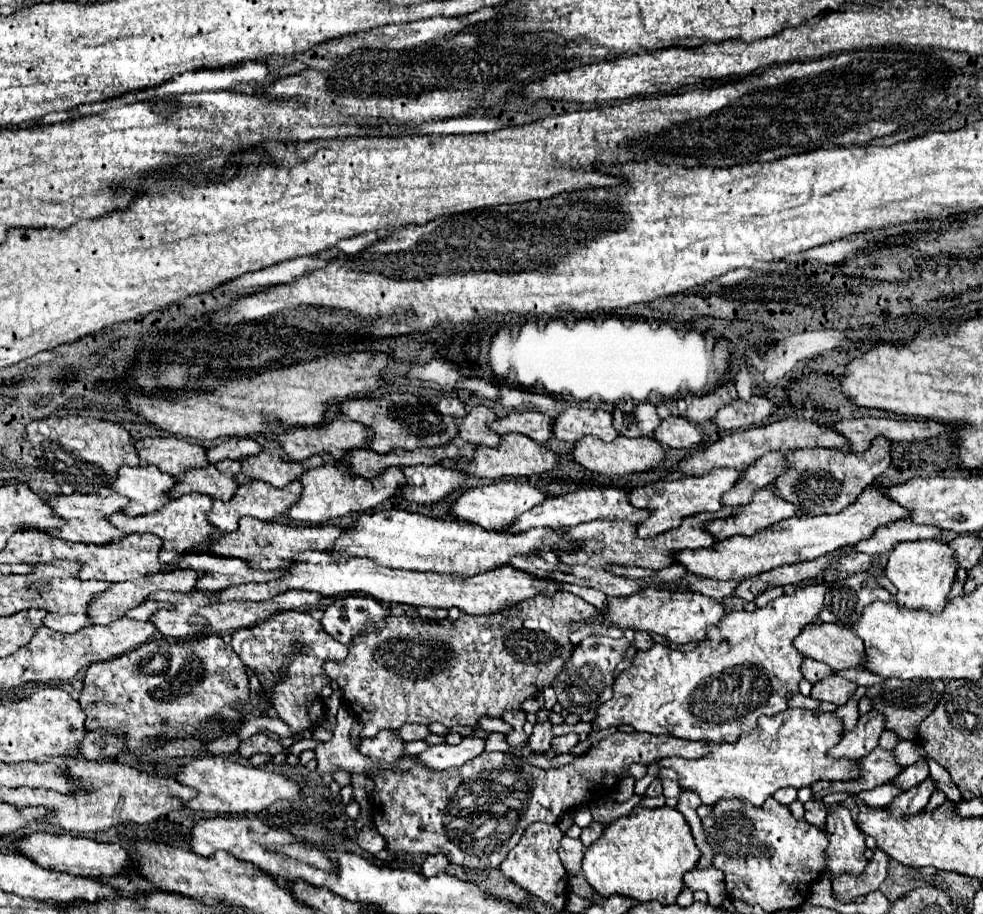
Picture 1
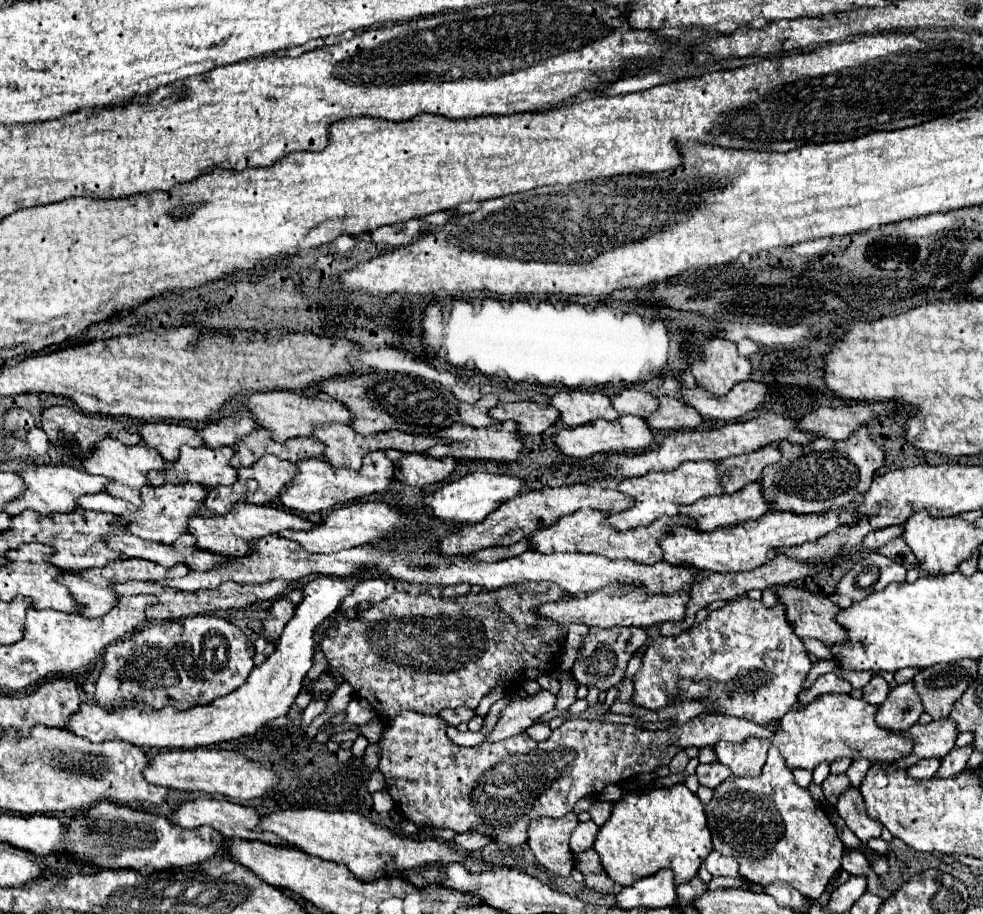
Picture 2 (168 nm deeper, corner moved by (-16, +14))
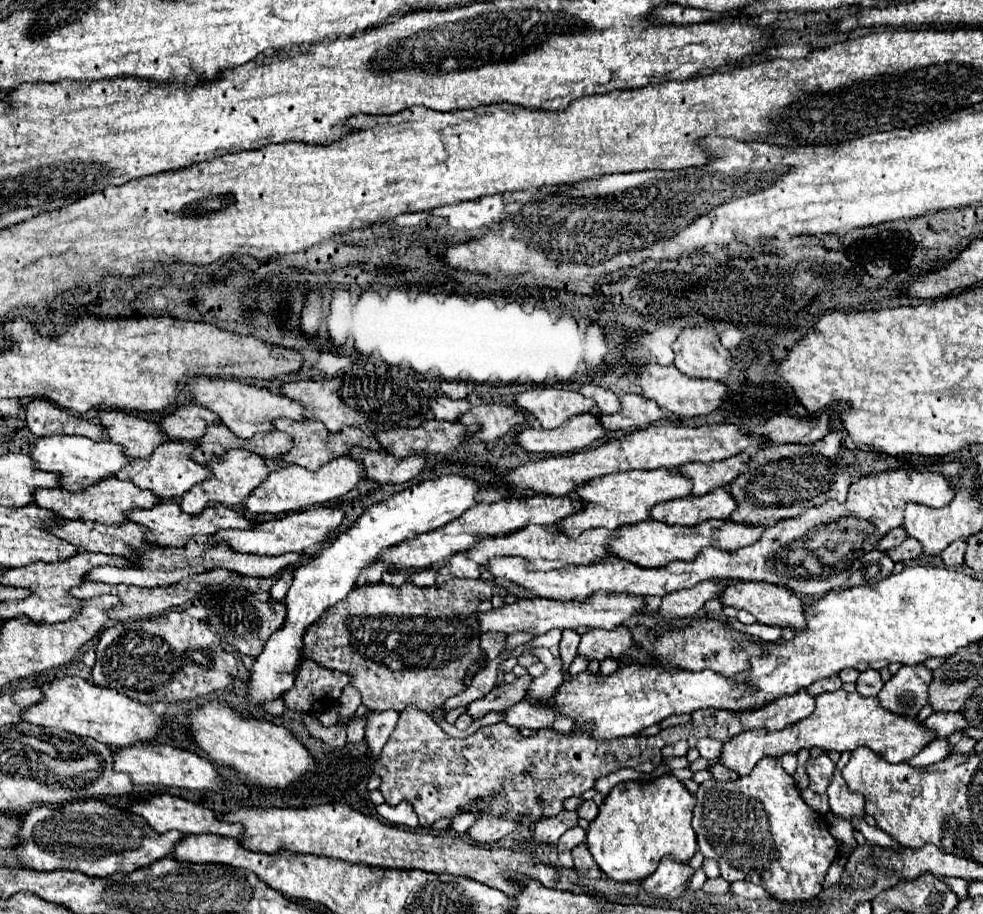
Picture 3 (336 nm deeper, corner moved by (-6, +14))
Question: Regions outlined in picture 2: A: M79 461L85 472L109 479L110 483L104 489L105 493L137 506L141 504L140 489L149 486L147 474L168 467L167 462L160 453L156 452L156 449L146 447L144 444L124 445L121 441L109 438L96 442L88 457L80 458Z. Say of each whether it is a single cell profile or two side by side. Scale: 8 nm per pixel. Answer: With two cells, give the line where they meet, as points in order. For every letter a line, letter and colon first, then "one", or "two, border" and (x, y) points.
A: one

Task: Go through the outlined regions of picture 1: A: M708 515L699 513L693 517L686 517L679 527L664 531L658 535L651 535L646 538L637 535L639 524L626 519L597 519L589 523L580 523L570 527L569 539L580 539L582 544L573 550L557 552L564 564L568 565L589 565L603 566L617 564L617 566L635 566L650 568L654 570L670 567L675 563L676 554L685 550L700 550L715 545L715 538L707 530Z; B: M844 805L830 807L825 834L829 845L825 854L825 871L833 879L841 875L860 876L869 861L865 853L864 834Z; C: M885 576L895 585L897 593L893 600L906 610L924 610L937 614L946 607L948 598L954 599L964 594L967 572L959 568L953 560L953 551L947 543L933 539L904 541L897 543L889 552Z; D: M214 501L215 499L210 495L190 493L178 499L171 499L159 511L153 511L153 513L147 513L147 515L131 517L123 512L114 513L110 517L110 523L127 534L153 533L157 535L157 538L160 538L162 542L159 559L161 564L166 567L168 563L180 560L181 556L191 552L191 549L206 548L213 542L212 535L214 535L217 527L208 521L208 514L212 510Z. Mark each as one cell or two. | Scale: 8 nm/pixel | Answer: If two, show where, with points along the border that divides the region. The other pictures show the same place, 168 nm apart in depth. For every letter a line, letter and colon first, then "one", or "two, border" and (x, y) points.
A: one
B: one
C: two, border (959, 568), (955, 572), (948, 594), (949, 597)
D: one

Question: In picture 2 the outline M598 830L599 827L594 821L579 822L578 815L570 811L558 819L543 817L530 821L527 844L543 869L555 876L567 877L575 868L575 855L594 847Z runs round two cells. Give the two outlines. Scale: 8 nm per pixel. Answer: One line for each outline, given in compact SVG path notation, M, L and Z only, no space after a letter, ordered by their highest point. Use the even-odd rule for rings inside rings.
M573 811L558 819L543 817L530 821L527 830L527 844L543 869L555 876L570 876L570 871L575 868L575 855L572 854L570 849L569 839L578 825L578 815Z
M594 821L579 822L569 839L570 849L573 855L578 855L583 851L590 850L594 847L596 834L599 827Z

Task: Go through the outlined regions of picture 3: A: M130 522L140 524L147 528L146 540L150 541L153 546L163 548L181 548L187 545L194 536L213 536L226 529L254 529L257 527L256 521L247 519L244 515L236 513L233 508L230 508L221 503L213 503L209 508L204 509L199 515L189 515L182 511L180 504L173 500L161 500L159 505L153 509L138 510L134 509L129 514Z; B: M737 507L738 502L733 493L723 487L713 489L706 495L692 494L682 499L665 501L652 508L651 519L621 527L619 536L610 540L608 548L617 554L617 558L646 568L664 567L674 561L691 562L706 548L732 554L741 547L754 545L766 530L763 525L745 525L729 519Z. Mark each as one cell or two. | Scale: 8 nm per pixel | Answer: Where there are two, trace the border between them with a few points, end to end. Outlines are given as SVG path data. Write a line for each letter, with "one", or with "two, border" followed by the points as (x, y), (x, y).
A: one
B: two, border (651, 518), (668, 524), (684, 526), (693, 526), (709, 519), (728, 519)

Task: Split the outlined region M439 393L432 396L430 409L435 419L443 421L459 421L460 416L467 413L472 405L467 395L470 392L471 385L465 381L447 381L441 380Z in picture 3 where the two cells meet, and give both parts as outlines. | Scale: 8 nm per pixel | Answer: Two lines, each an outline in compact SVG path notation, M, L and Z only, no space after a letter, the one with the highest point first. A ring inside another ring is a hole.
M441 380L437 384L440 384L439 393L444 394L445 397L451 400L466 399L470 392L471 385L465 381L447 381Z
M438 393L437 396L432 396L430 401L430 409L435 419L451 422L459 421L460 416L472 408L468 399L451 400L441 393Z

